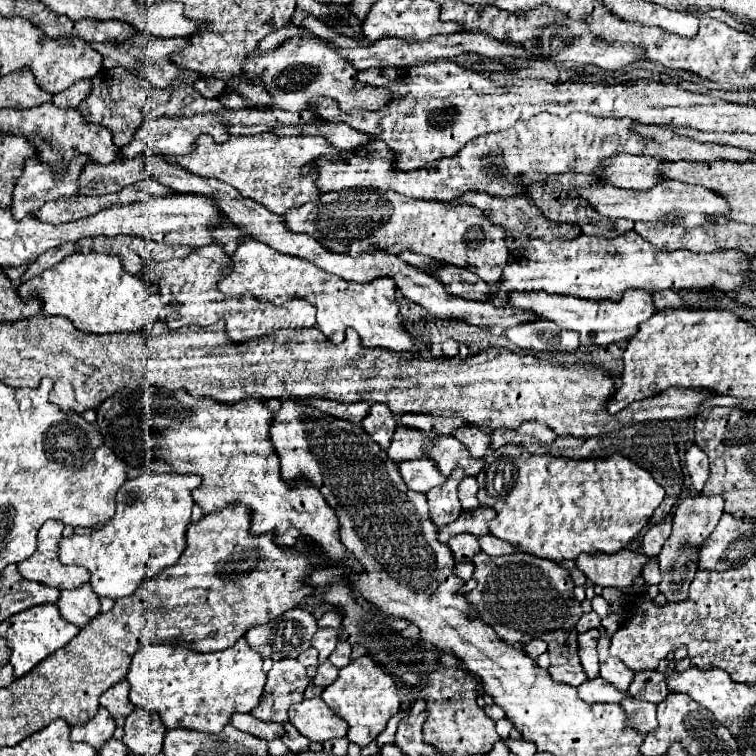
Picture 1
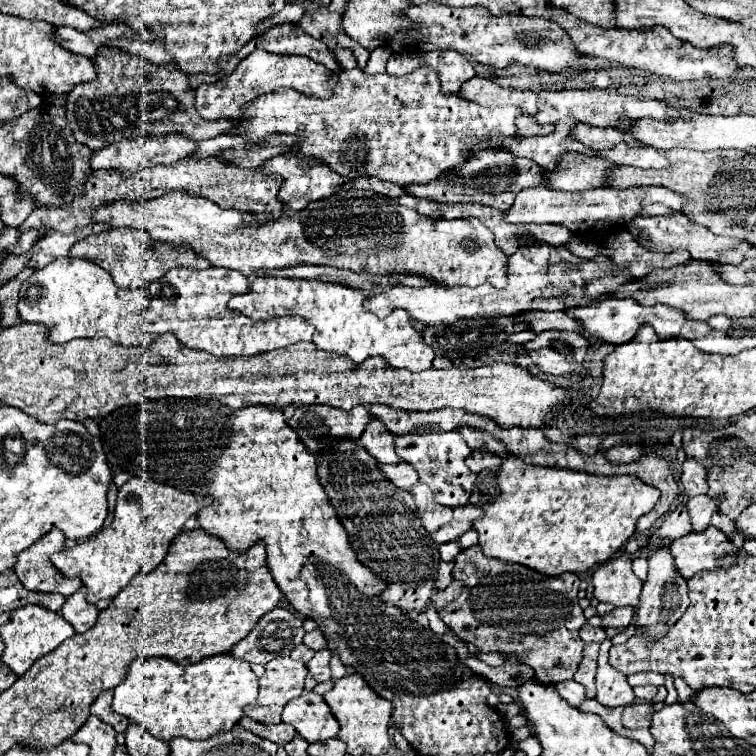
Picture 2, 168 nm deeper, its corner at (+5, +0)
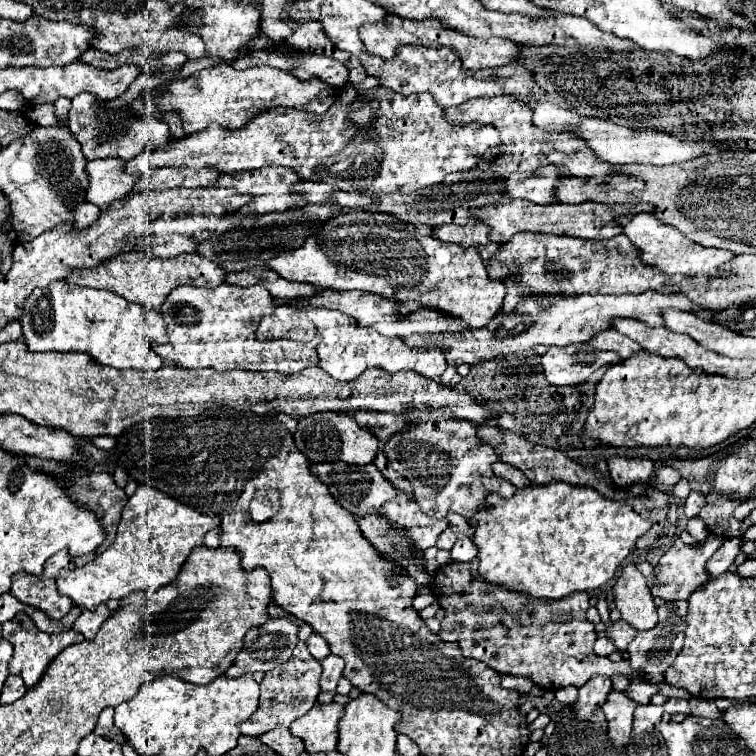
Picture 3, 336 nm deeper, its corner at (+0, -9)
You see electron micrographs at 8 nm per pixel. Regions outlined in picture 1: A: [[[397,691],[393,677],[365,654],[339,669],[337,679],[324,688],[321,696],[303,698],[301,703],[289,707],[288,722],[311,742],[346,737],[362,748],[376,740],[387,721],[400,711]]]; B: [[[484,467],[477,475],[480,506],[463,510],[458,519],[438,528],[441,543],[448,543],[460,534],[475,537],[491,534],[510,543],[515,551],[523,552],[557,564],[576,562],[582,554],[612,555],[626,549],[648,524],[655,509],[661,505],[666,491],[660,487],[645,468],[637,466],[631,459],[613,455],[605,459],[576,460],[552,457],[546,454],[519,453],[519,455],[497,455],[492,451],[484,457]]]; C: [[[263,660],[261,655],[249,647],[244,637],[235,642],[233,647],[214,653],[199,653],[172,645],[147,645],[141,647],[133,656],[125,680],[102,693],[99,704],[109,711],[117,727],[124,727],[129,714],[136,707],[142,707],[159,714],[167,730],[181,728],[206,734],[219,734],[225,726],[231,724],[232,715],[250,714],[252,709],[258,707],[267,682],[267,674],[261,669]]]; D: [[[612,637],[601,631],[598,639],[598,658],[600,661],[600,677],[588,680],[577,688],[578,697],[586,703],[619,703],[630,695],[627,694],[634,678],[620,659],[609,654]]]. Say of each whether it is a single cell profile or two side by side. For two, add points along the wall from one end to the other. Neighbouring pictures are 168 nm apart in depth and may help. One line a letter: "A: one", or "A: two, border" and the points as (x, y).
A: two, border (321, 696), (327, 706), (345, 721), (347, 727), (346, 736)
B: two, border (480, 505), (490, 506), (496, 512), (487, 523), (490, 533)
C: two, border (125, 679), (128, 683), (128, 700), (136, 706)
D: two, border (600, 677), (623, 693), (626, 693)

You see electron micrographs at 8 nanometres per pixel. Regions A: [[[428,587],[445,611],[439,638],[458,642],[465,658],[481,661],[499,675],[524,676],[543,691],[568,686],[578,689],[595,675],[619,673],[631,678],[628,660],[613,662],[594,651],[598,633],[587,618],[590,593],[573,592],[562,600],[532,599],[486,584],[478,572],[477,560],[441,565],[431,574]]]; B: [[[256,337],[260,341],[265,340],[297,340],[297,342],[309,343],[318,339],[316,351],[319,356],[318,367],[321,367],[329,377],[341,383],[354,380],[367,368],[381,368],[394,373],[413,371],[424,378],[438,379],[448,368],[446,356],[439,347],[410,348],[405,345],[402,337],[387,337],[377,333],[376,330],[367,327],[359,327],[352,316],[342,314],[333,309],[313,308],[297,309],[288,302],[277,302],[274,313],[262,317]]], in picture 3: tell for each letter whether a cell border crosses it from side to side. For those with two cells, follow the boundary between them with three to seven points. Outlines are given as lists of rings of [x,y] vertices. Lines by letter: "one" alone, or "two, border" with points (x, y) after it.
A: one
B: one

